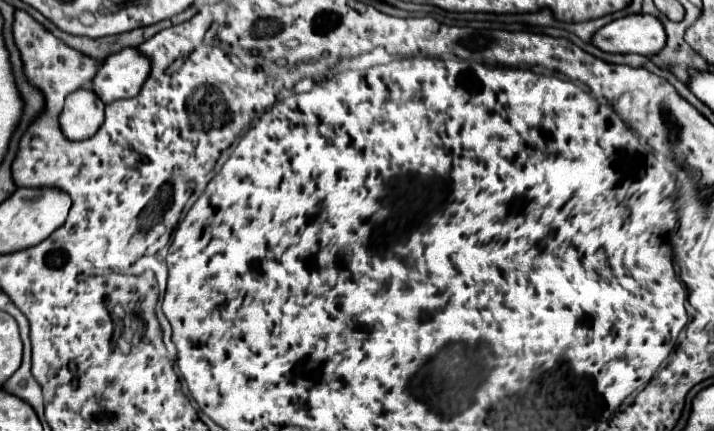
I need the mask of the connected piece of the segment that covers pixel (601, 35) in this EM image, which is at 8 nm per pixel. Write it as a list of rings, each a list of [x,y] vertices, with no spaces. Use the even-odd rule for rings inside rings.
[[[630,14],[600,28],[592,44],[610,54],[658,54],[666,46],[666,32],[656,16]]]

